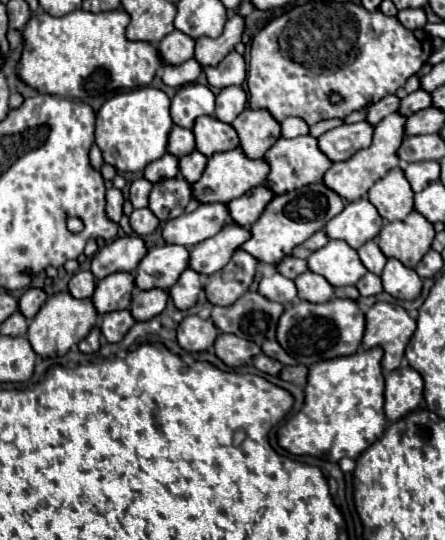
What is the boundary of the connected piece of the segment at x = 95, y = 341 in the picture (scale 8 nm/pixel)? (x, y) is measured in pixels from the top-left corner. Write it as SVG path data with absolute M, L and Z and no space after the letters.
M92 327L90 333L78 343L78 349L82 353L94 353L94 351L98 351L98 347L100 347L100 329Z

